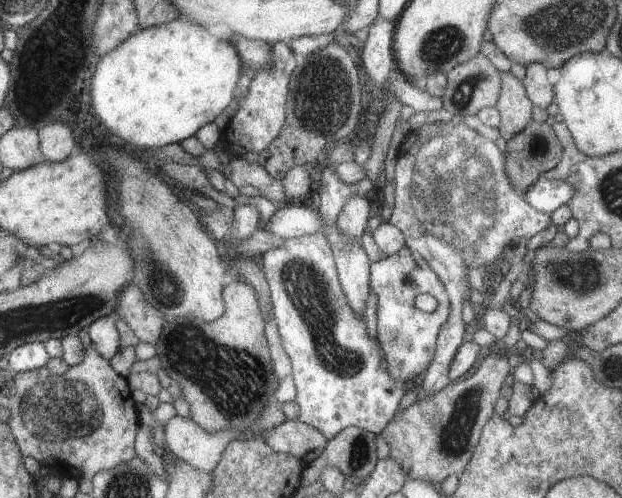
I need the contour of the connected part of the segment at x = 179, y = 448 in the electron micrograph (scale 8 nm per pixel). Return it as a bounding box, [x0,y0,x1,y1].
[163,415,243,473]

